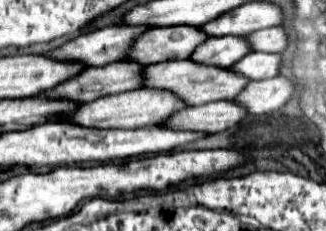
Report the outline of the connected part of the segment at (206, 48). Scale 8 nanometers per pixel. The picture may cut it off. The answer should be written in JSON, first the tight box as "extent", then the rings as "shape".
{"extent":[191,35,249,67],"shape":[[[227,35],[227,37],[211,37],[209,41],[205,41],[203,45],[199,45],[191,59],[197,61],[197,63],[205,63],[205,65],[217,65],[217,67],[233,67],[233,63],[237,63],[239,59],[243,59],[249,51],[249,43],[247,43],[247,37],[233,37],[233,35]]]}

